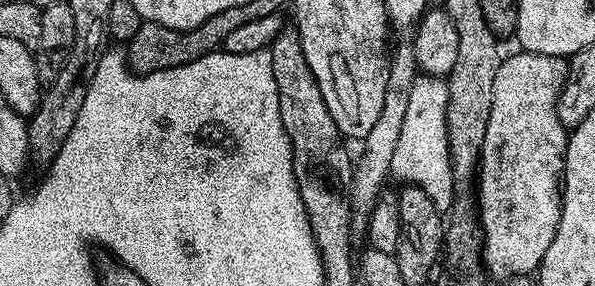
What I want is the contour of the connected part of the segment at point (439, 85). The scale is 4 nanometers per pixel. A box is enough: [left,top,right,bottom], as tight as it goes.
[391,74,455,212]

